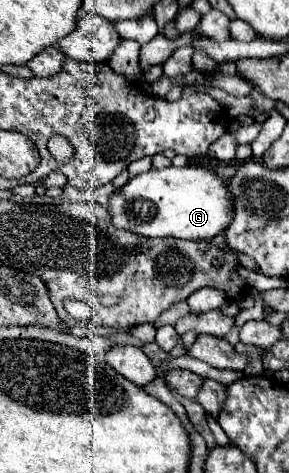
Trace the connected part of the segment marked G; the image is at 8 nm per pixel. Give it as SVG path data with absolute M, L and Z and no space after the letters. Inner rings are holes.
M168 166L142 172L110 198L114 226L142 236L172 236L186 240L210 240L224 232L232 222L232 208L228 180L218 176L216 170L200 166ZM142 202L150 202L156 210L134 210L136 204Z

